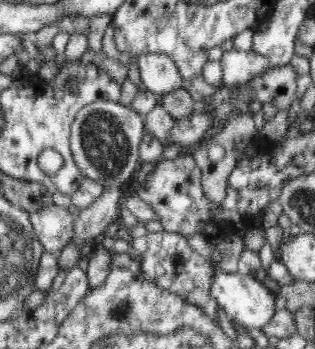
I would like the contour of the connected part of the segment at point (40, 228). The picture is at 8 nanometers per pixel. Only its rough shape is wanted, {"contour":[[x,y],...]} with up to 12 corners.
{"contour":[[55,204],[30,213],[44,252],[74,241],[68,209]]}

